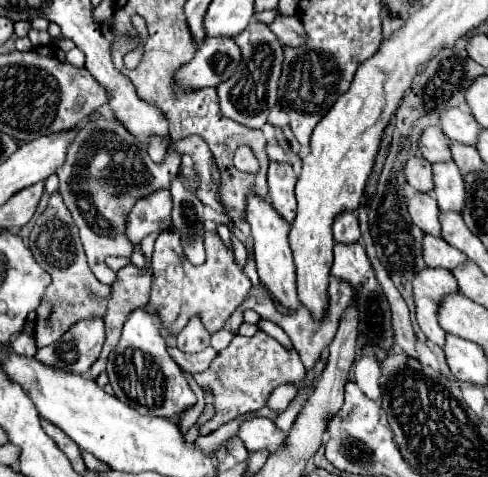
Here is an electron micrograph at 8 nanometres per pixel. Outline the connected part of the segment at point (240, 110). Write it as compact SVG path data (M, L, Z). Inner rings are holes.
M255 18L233 40L239 44L239 48L243 52L243 60L237 66L237 72L229 80L225 80L223 84L217 86L219 108L221 108L223 116L227 116L227 118L231 118L231 120L235 120L243 126L259 128L267 122L269 112L277 104L277 84L279 84L279 78L281 78L281 52L283 52L283 46L273 36L271 28L267 24L255 20Z

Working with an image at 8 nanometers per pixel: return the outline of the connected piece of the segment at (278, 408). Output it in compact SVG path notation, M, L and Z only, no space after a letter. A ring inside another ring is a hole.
M286 383L278 386L269 396L267 407L281 414L281 412L284 412L286 410L289 403L291 400L293 400L296 394L297 389L293 383Z

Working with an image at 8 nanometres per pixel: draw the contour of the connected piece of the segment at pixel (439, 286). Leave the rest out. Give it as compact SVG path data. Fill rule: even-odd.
M425 268L413 280L417 322L425 332L425 336L441 348L445 344L447 334L439 326L437 308L441 306L441 300L445 296L451 296L453 292L459 292L459 288L457 288L457 280L453 280L453 274L449 270Z

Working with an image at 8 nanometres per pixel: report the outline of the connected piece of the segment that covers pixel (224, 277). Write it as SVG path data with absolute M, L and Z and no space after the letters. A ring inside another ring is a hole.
M175 228L163 230L157 236L153 252L153 288L151 288L151 306L157 310L161 320L161 334L177 334L193 314L201 314L209 332L217 332L227 316L249 298L251 282L243 270L235 264L235 258L223 246L221 238L213 232L207 232L207 260L203 266L193 266L185 260L181 250L181 238Z

